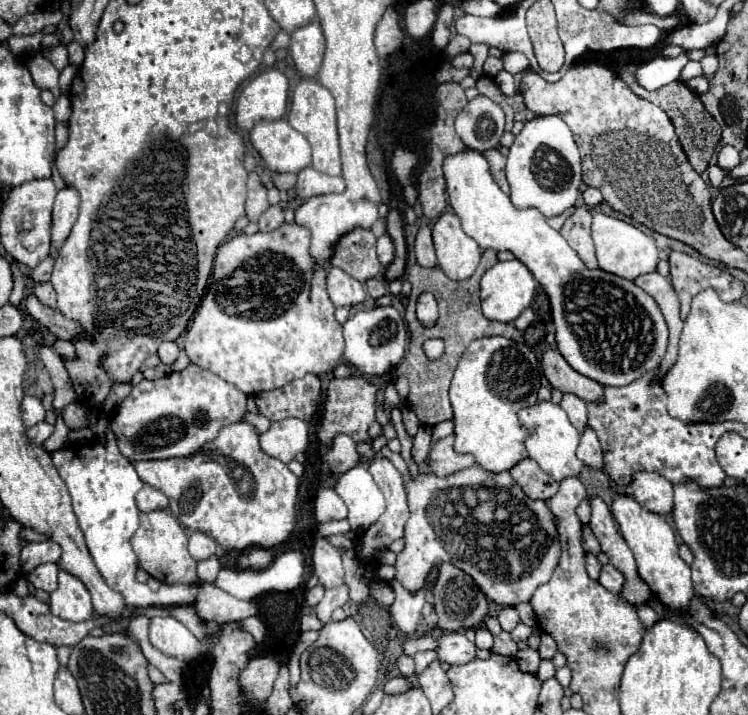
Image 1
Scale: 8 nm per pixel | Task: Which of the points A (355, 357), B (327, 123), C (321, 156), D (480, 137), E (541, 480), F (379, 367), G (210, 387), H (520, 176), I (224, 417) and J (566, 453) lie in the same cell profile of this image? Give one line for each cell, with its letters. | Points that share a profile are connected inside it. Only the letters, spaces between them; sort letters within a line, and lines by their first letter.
A F
B C
D
E
G I
H
J

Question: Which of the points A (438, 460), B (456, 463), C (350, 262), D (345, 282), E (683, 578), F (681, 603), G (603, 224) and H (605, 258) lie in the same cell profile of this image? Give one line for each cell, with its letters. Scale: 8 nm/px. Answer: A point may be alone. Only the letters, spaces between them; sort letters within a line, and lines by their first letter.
A B
C
D
E F
G H

